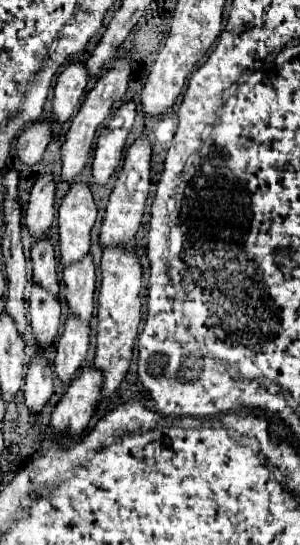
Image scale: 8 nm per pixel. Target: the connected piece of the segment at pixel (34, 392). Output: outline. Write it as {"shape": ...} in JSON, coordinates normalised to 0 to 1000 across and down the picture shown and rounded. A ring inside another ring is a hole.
{"shape":[[[123,648],[97,670],[83,692],[83,747],[103,761],[130,761],[137,750],[157,743],[163,728],[177,725],[177,681],[143,648]]]}

